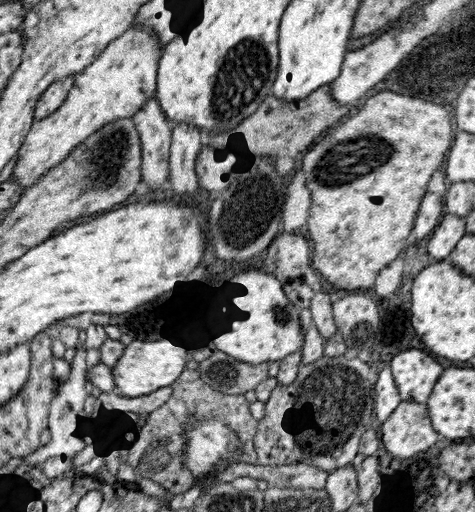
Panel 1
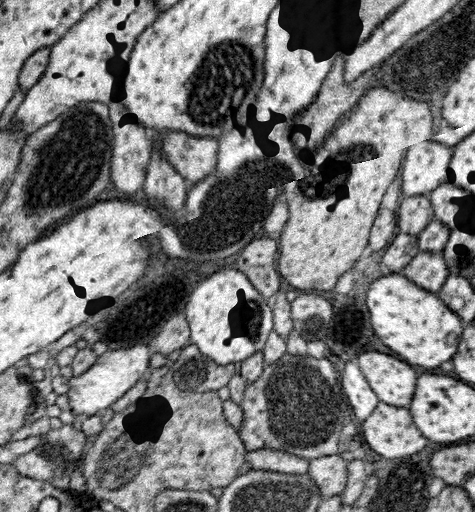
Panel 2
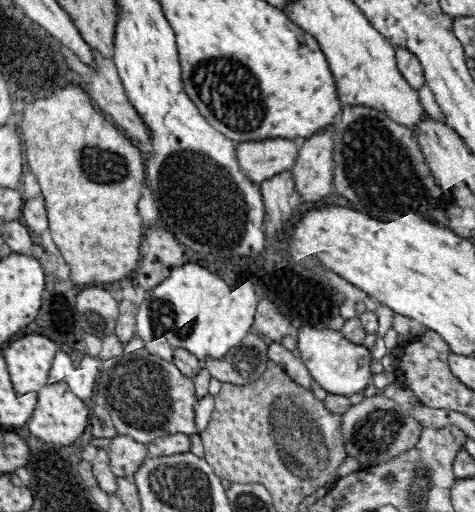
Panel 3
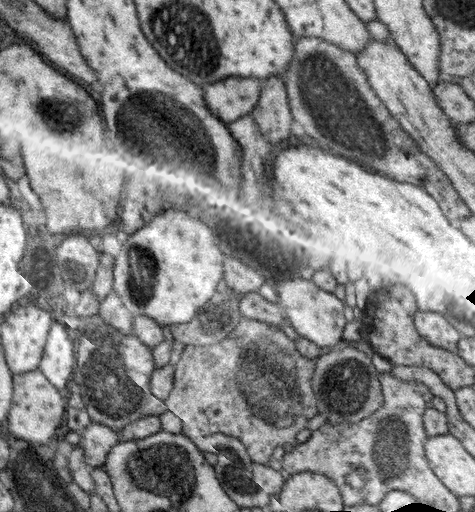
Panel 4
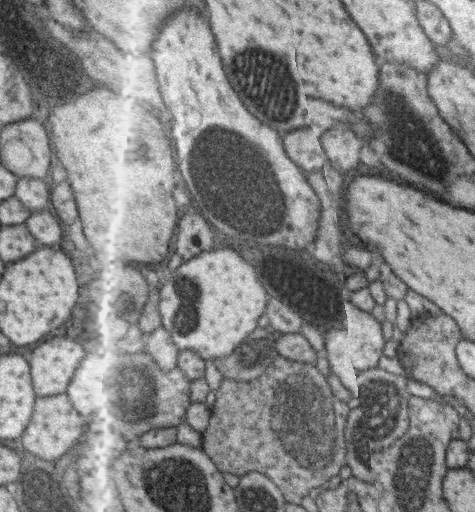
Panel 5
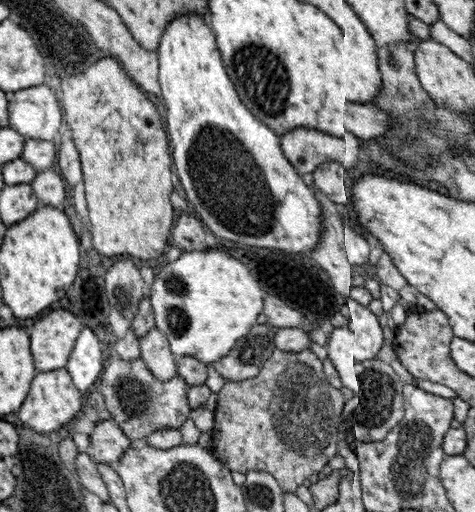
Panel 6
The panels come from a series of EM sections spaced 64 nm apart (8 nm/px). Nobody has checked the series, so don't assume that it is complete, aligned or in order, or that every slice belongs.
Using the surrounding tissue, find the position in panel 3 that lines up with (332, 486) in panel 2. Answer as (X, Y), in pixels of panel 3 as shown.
(127, 470)

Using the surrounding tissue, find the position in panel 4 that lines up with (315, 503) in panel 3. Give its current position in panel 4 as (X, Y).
(292, 453)

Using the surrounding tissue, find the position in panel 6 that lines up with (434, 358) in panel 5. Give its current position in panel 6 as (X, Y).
(427, 351)

